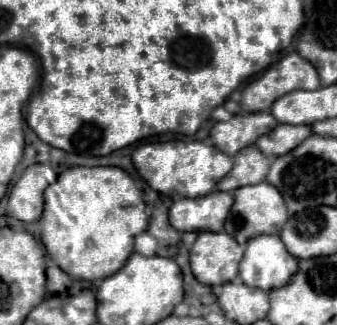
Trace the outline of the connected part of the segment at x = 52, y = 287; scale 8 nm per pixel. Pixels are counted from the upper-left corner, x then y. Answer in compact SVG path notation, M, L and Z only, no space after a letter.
M51 265L51 267L47 267L47 291L49 293L65 293L69 287L71 287L71 277L65 273L65 271L61 271L57 265Z

